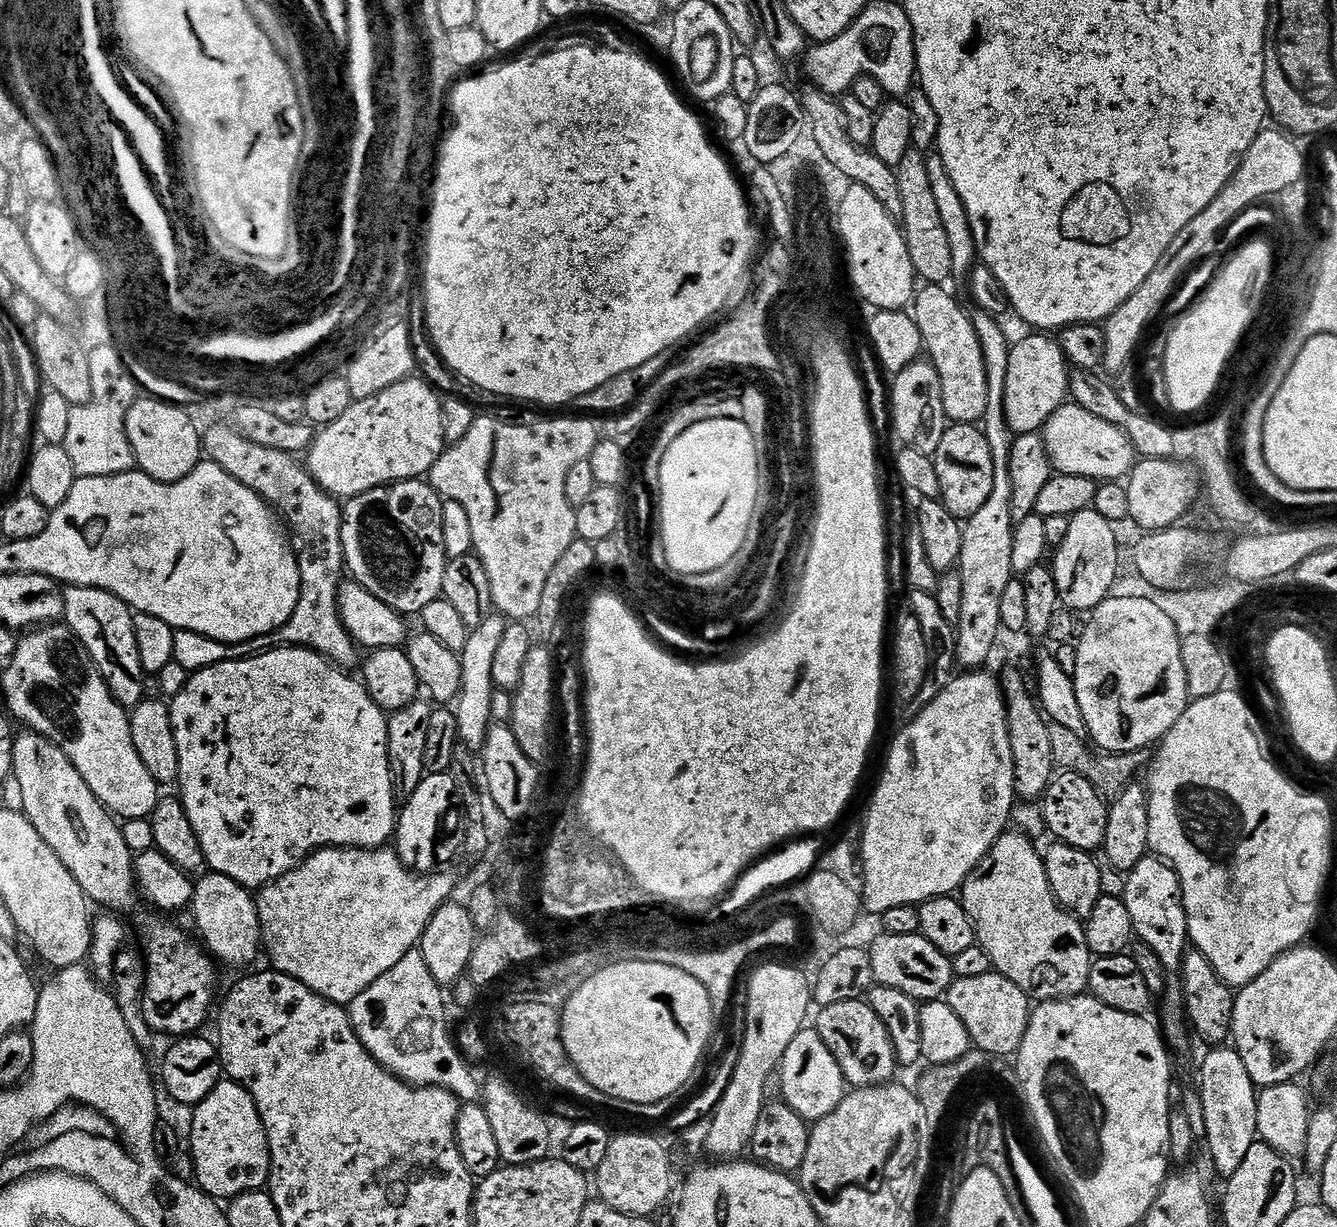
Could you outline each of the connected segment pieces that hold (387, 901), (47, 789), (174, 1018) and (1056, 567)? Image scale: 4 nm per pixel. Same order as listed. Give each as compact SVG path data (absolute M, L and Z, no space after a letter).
M388 846L383 848L321 848L320 851L305 858L297 868L282 874L282 878L264 885L255 893L262 940L266 945L266 956L268 952L269 958L272 959L271 967L275 971L286 974L290 978L298 978L298 982L310 986L310 990L318 993L323 1000L345 1006L351 1005L352 1000L358 998L358 994L362 994L362 990L374 986L374 982L378 982L378 978L382 978L386 970L394 970L394 966L398 966L398 962L402 962L406 954L414 951L420 943L430 918L434 918L437 910L455 897L452 895L456 892L456 883L459 880L460 876L456 872L443 872L443 870L427 874L412 872L400 861L399 854Z
M31 730L21 733L16 736L12 767L12 776L20 787L19 807L34 830L42 834L46 846L58 854L62 866L74 874L93 905L101 904L116 912L130 911L136 896L138 900L138 885L134 854L122 838L121 825L58 746Z
M160 914L152 915L156 916L148 916L144 920L144 950L142 949L146 969L146 1022L155 1031L173 1038L199 1033L200 1027L208 1020L208 1011L216 996L217 961L171 919Z
M1087 508L1071 517L1066 540L1055 549L1056 561L1050 564L1058 582L1058 594L1065 609L1091 613L1108 599L1116 584L1116 571L1120 568L1120 548L1116 545L1117 529L1102 514Z

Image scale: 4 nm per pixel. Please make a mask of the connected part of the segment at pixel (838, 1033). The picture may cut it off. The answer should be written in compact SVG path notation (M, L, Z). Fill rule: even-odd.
M867 999L837 1002L835 1006L819 1009L814 1016L814 1031L822 1038L822 1042L826 1042L826 1050L830 1050L830 1054L834 1054L834 1062L838 1062L845 1081L853 1089L877 1088L879 1084L889 1083L895 1077L892 1075L898 1071L898 1065L894 1046L890 1042L890 1034L886 1034L886 1026L878 1018L878 1014L874 1014L874 1010L869 1006Z

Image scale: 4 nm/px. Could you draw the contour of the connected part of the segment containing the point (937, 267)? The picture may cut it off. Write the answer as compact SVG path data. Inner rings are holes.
M910 150L902 162L896 167L898 191L902 193L902 214L899 223L902 225L906 250L910 250L910 262L914 262L917 277L924 284L947 285L953 279L953 259L950 256L949 239L946 238L945 227L941 221L940 211L937 209L936 199L933 197L933 188L930 186L929 171L926 170L925 153Z

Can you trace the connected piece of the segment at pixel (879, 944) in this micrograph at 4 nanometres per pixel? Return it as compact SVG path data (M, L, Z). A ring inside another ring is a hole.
M880 934L868 948L871 965L874 966L876 984L894 986L902 994L910 994L918 1002L939 1000L947 993L954 979L952 975L952 957L942 954L934 942L914 934Z

